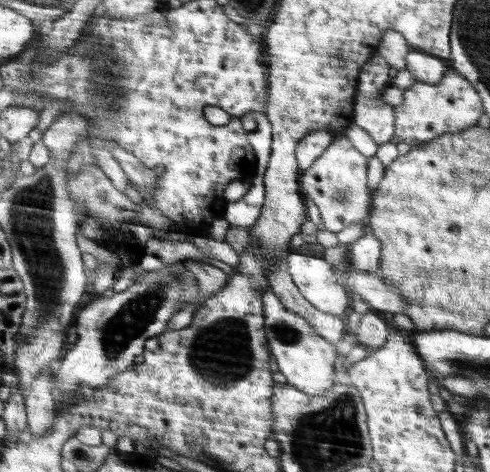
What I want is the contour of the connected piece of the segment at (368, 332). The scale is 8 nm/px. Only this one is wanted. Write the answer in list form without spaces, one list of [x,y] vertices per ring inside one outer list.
[[[375,310],[366,312],[355,329],[359,345],[369,351],[381,348],[388,339],[390,325],[388,317],[384,314],[377,313]]]

